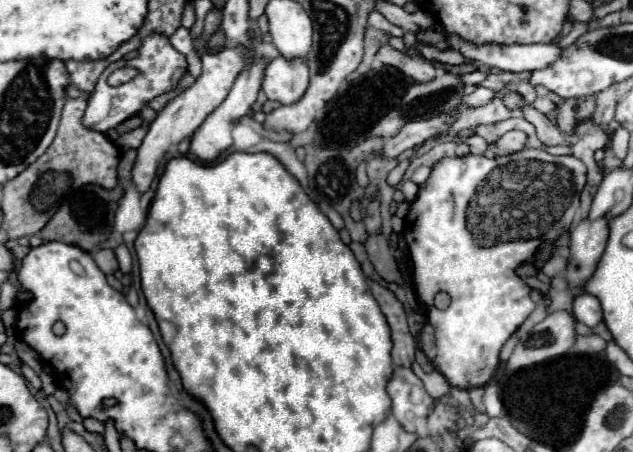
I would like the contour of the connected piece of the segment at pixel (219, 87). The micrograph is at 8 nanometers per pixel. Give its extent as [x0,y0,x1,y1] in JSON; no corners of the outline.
[132,46,244,194]

